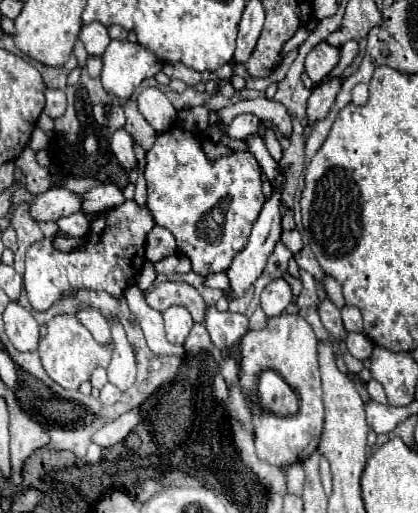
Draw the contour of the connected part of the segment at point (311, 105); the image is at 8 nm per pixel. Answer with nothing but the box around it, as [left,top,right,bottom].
[307,76,343,126]

